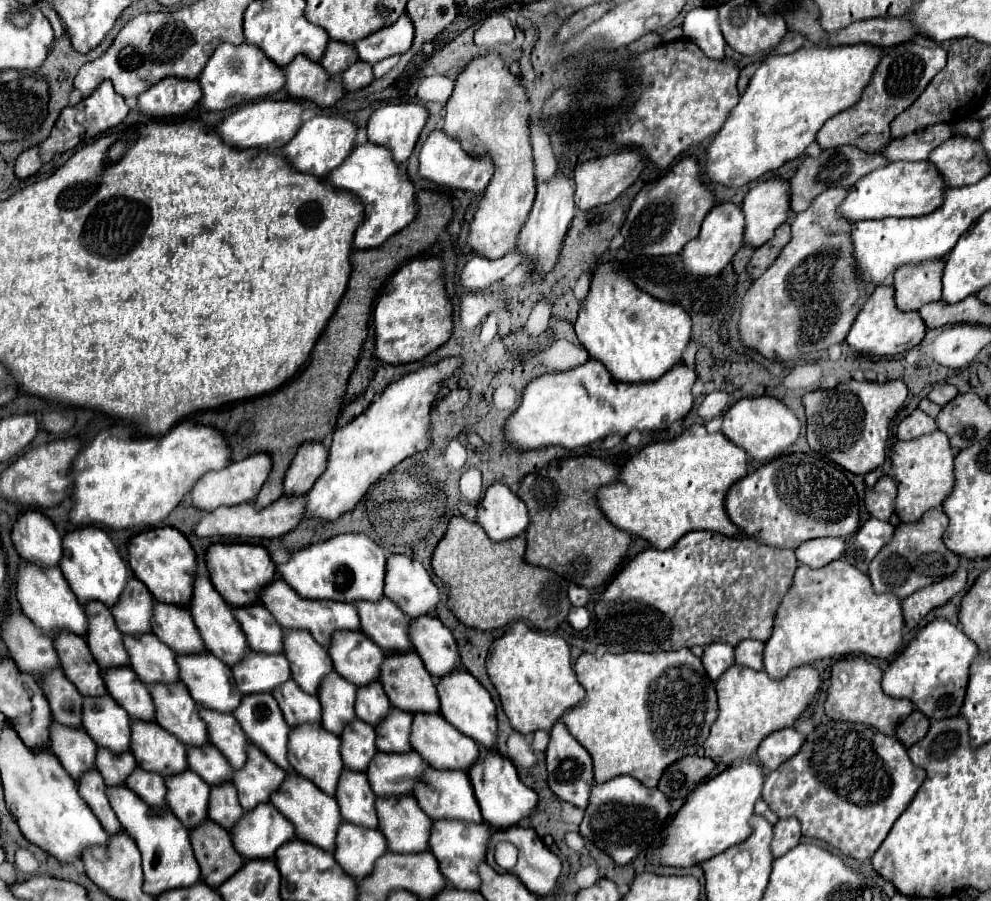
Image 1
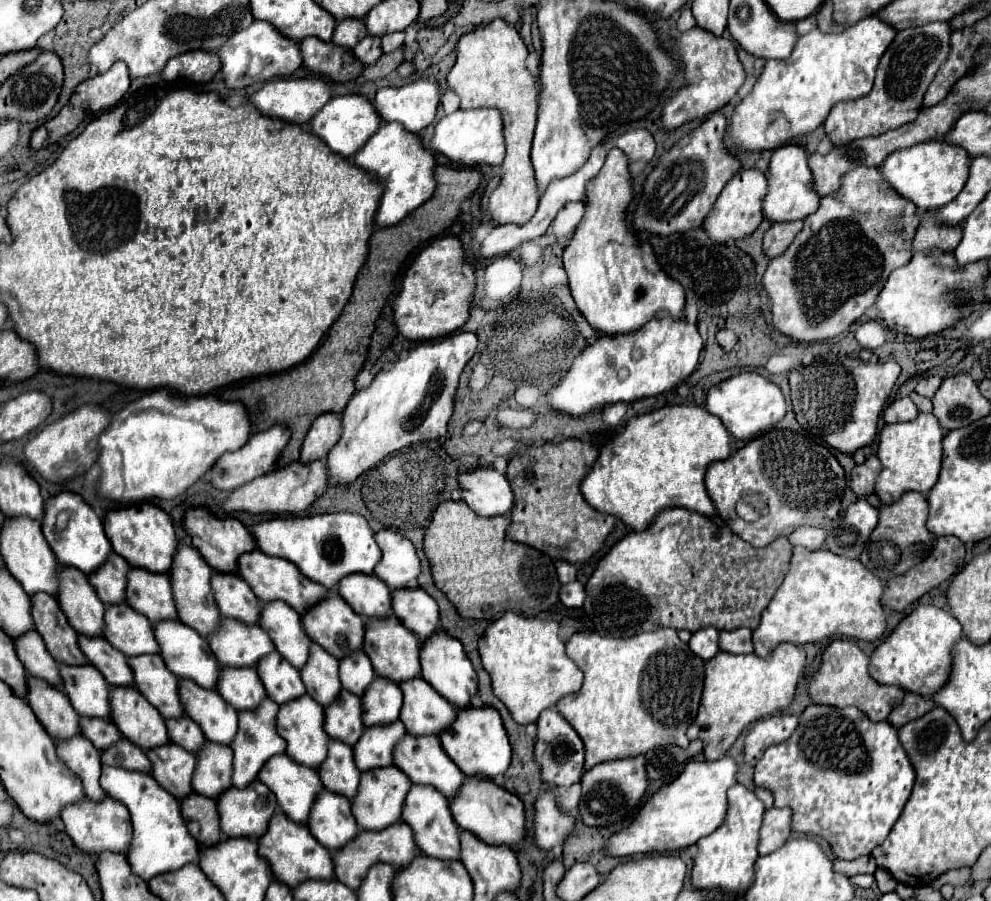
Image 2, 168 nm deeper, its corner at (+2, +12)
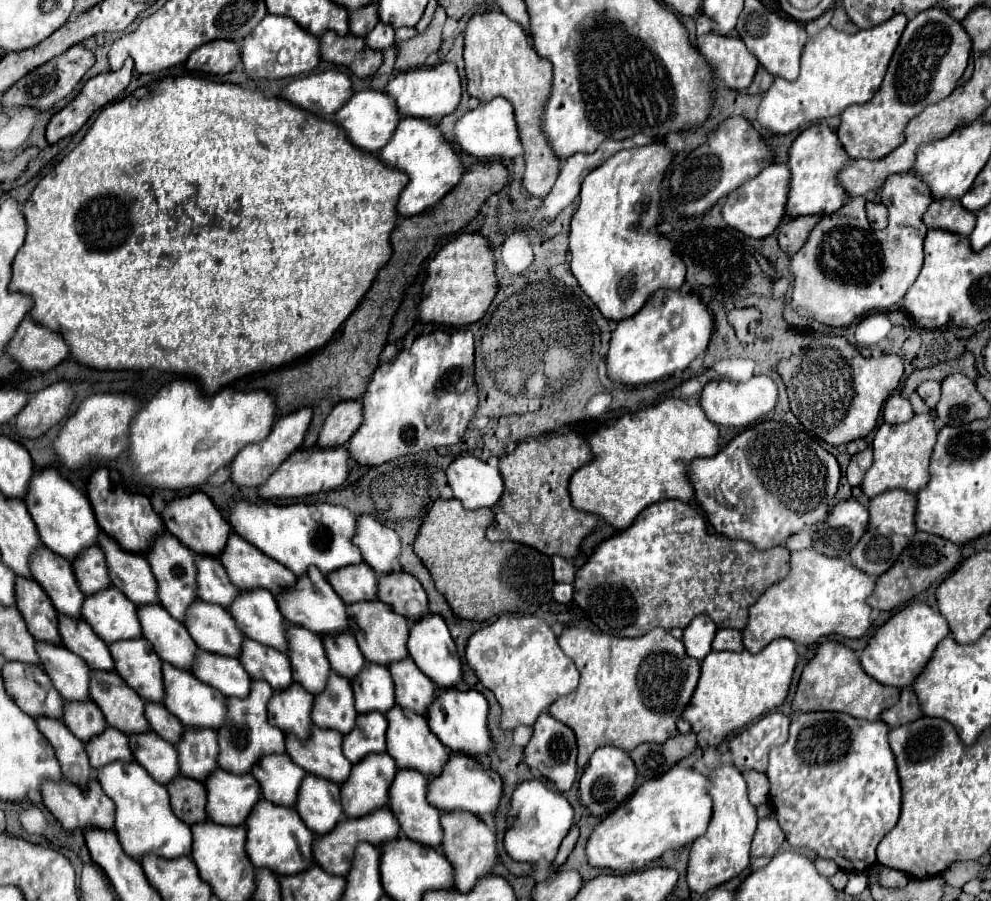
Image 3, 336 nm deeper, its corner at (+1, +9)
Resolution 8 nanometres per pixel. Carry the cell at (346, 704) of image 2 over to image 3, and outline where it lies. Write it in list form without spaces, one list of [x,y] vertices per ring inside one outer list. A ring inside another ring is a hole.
[[[331,671],[325,693],[315,697],[311,717],[313,723],[321,729],[335,729],[341,735],[347,735],[355,727],[357,719],[351,683]]]

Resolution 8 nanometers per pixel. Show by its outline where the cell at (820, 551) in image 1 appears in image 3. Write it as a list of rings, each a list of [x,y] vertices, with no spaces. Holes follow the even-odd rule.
[[[799,531],[799,533],[795,533],[795,537],[793,537],[793,539],[789,539],[789,541],[787,541],[787,547],[789,547],[791,551],[807,549],[807,547],[811,547],[811,545],[813,545],[811,531]]]

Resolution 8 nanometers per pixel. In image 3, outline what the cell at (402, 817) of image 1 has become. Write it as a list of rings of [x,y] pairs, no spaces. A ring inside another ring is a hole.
[[[381,753],[377,757],[365,757],[359,765],[353,765],[349,781],[341,785],[341,803],[349,819],[365,817],[377,809],[389,805],[389,789],[397,775],[395,761]]]

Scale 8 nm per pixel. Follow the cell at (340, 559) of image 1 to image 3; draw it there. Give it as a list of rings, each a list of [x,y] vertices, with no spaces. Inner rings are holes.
[[[237,501],[229,513],[231,527],[237,535],[247,539],[265,555],[281,561],[287,569],[293,569],[297,577],[305,575],[313,565],[323,575],[333,573],[347,565],[359,565],[363,561],[361,551],[353,545],[353,533],[357,531],[357,517],[337,505],[317,503],[293,503],[293,505],[251,505],[245,501]]]

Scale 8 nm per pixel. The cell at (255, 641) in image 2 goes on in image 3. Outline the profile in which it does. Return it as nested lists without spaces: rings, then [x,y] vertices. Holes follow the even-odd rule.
[[[197,601],[193,609],[189,609],[189,617],[185,619],[187,631],[195,639],[195,643],[209,653],[239,657],[245,635],[237,627],[235,619],[227,609],[217,605],[209,605]],[[191,625],[191,627],[189,627]]]

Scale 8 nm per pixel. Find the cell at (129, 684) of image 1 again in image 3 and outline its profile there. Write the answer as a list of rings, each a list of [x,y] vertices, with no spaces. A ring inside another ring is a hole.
[[[59,617],[59,621],[61,639],[69,651],[83,657],[91,669],[115,671],[115,661],[109,653],[109,647],[93,633],[93,629],[89,629],[87,621],[71,621],[69,617]]]

